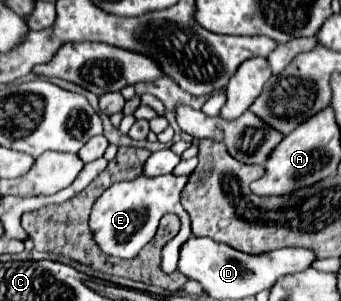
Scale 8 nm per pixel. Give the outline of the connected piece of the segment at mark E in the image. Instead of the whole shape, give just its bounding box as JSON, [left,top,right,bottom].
[89,173,191,273]

